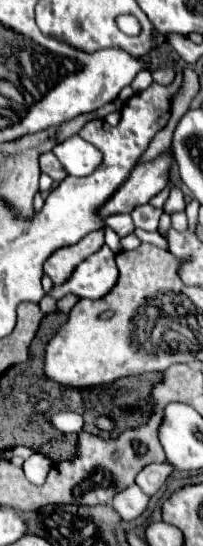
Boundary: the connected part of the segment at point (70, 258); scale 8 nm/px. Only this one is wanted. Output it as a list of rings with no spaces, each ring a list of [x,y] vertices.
[[[103,230],[91,232],[81,238],[75,246],[65,246],[51,254],[45,262],[45,274],[53,280],[53,284],[65,284],[71,278],[71,272],[81,264],[87,256],[95,254],[103,246]]]

